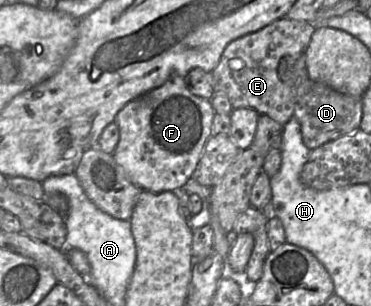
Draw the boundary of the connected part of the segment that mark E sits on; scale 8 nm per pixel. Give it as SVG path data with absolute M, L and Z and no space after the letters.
M287 17L230 42L224 49L218 65L211 72L214 92L222 92L234 109L252 108L285 125L294 114L294 99L289 87L279 78L278 65L285 57L298 58L308 47L315 32L306 21Z

